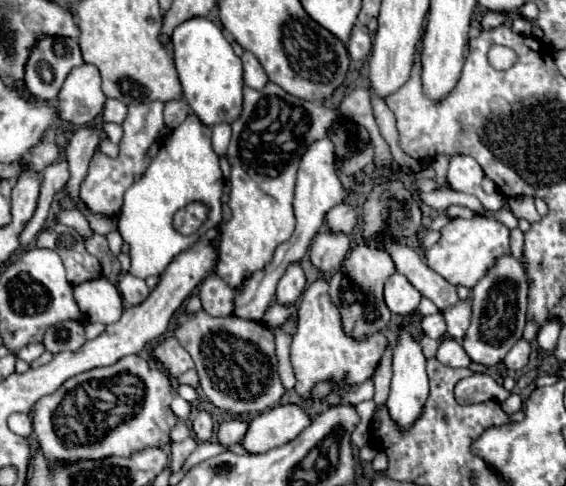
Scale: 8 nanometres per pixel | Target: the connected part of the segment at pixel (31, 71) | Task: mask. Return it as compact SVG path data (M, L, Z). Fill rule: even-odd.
M44 36L30 50L24 82L34 96L42 100L56 100L70 70L82 62L78 40Z

